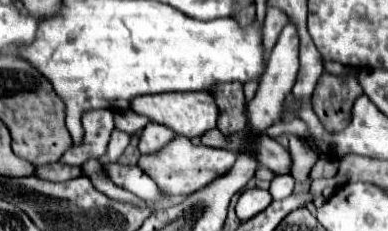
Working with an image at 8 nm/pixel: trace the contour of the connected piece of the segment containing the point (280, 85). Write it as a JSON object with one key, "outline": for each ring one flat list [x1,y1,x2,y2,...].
{"outline":[[288,22,284,26,284,30,280,32,280,38,276,42,276,46,272,48,272,54,268,58,268,68,262,76,262,82,258,86,258,92,254,96,254,100,248,104,248,118,254,126,256,132,266,130,266,126,274,124,280,120,282,114,282,102,288,96,288,92,292,90,294,82,296,82,296,74,298,74,298,28,294,22]]}

